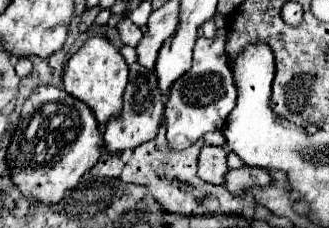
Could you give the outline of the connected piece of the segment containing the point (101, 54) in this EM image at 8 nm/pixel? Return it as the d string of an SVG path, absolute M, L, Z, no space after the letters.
M100 36L88 38L86 44L68 60L64 70L64 90L82 100L96 116L96 122L100 126L106 126L112 118L122 114L122 96L124 88L128 84L128 66L122 54Z

